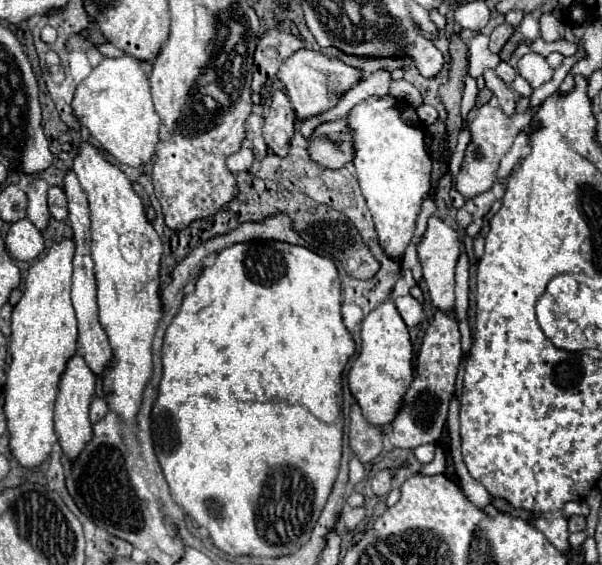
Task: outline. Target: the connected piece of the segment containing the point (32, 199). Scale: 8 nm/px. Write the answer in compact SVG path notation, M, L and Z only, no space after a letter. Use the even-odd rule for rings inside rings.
M38 177L30 183L28 189L28 219L42 231L50 219L50 211L46 205L46 193L48 193L50 185Z

